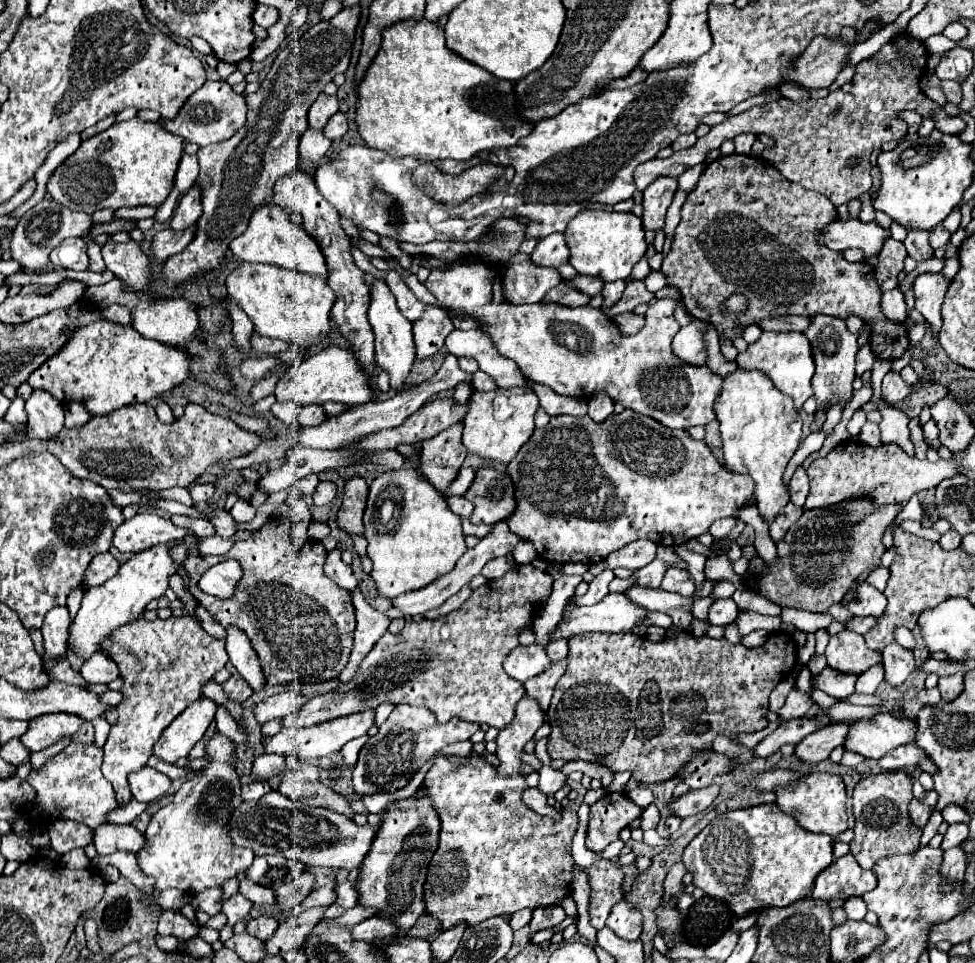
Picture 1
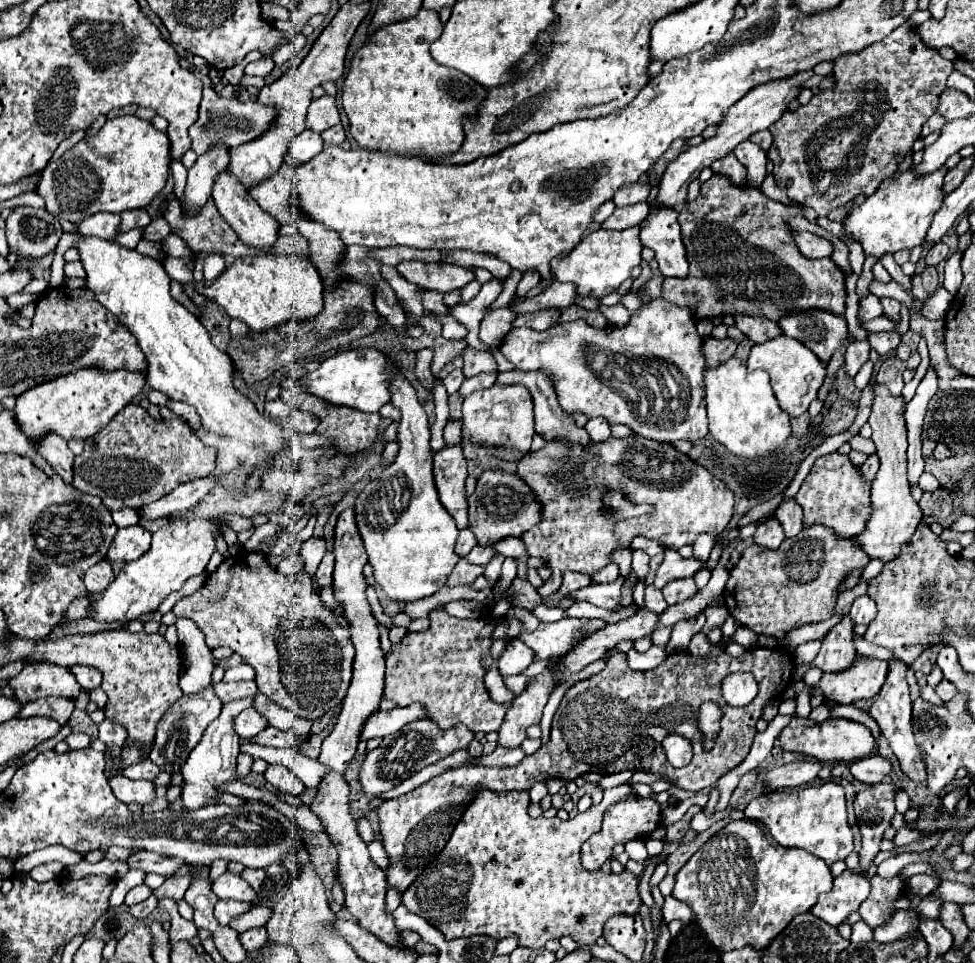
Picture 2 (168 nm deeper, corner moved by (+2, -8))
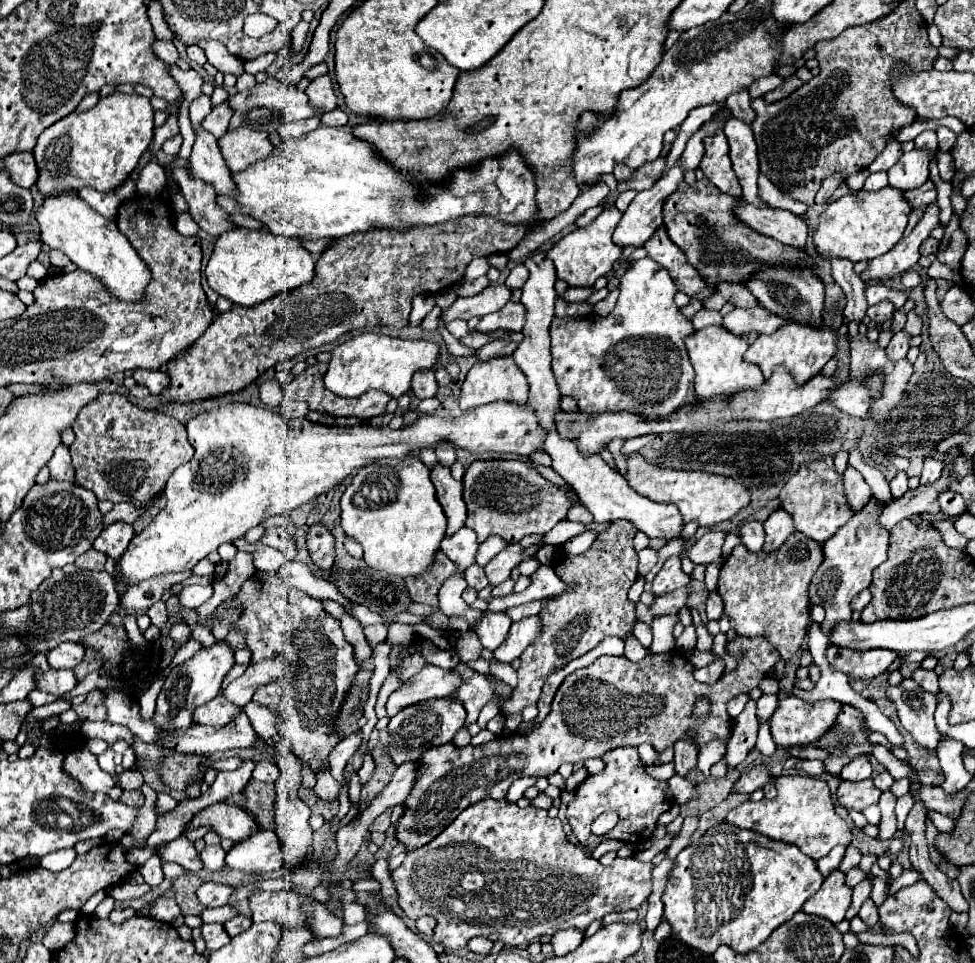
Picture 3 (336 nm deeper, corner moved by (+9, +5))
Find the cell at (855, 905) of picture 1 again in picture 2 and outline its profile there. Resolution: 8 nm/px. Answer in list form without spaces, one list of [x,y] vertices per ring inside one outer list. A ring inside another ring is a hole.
[[[857,921],[853,925],[851,943],[859,943],[859,941],[873,941],[873,929],[867,923],[863,923],[863,921]]]

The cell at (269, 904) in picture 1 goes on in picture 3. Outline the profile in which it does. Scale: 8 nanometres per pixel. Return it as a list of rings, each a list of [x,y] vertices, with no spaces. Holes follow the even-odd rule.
[[[216,844],[216,846],[206,846],[206,848],[202,850],[202,862],[204,862],[204,868],[210,870],[210,872],[220,870],[220,868],[224,866],[224,856],[226,856],[226,852],[222,850],[220,844]]]

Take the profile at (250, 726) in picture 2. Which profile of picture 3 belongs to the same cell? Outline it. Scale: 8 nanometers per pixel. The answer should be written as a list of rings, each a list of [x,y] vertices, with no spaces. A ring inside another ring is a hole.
[[[216,696],[210,702],[198,706],[192,714],[192,720],[196,724],[204,724],[204,726],[226,726],[232,716],[238,712],[238,706],[232,706],[232,702],[228,702],[224,696]]]

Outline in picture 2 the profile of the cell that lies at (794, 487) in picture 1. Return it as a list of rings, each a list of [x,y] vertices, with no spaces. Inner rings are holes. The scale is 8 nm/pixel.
[[[793,497],[785,499],[775,509],[775,517],[781,521],[781,525],[785,529],[785,537],[795,537],[803,527],[803,509]]]

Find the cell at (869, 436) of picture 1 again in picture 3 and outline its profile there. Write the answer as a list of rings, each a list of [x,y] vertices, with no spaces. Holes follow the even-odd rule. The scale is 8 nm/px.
[[[848,466],[844,472],[844,496],[854,514],[868,504],[868,498],[872,498],[870,486],[864,482],[862,474],[852,466]]]

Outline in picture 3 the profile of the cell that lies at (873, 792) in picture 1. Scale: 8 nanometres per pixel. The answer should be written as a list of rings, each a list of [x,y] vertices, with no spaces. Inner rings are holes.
[[[864,780],[864,782],[840,782],[836,796],[838,802],[844,808],[854,808],[858,812],[862,812],[864,808],[878,804],[880,800],[880,790],[872,784],[872,780]]]

